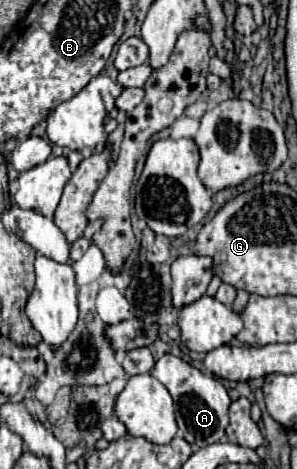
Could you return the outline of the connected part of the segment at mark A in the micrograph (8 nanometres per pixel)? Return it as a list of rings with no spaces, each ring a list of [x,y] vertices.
[[[170,354],[162,356],[150,374],[170,392],[170,396],[174,400],[180,438],[184,438],[194,448],[204,448],[226,436],[226,426],[230,424],[228,408],[230,408],[232,400],[218,378],[206,376],[200,370],[186,364],[184,360],[170,356]]]

